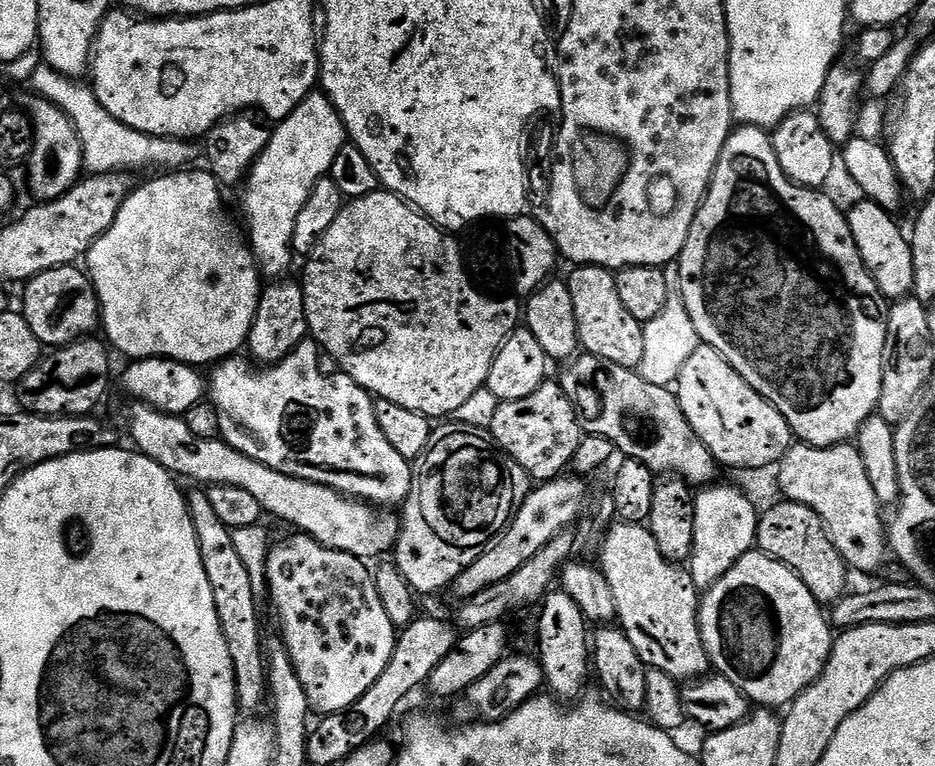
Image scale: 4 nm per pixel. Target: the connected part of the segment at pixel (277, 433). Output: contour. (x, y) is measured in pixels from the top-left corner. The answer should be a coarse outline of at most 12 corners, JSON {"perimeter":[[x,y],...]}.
{"perimeter":[[316,341],[219,361],[234,450],[384,510],[413,491],[372,393]]}

